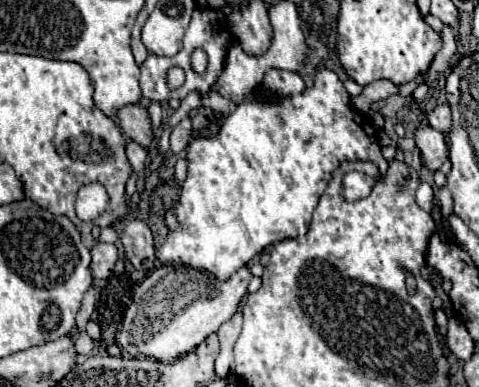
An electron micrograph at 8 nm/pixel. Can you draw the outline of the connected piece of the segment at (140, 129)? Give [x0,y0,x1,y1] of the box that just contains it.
[117,104,151,146]

